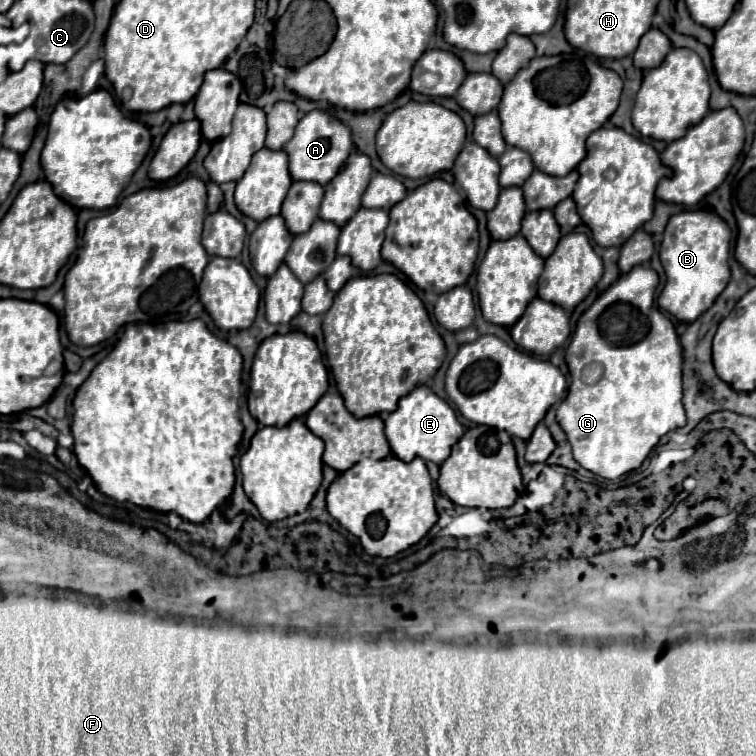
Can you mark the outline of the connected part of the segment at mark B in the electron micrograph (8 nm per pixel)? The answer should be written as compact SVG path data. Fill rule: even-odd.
M687 210L671 216L659 252L667 282L657 298L657 304L681 322L695 322L703 312L707 312L731 278L727 264L729 240L731 232L725 220L721 220L715 212Z

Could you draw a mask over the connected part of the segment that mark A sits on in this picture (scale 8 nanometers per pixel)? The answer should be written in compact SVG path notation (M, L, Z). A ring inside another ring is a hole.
M313 110L299 120L293 138L285 144L283 150L289 156L289 174L293 180L307 180L325 186L325 182L329 182L345 164L345 158L349 156L351 148L353 140L349 128L333 116L329 116L327 112Z

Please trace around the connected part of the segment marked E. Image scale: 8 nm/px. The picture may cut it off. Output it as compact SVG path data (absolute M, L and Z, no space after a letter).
M417 386L413 392L401 398L397 410L391 412L385 420L385 436L389 440L391 452L403 462L423 458L443 464L449 458L451 448L461 440L463 432L465 428L457 420L455 410L427 386Z

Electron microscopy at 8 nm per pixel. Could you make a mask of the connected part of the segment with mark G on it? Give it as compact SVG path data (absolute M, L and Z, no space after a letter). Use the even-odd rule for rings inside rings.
M635 266L629 274L621 274L577 322L573 338L567 346L565 360L571 372L571 386L567 398L557 408L557 422L567 434L569 444L573 446L575 460L589 472L603 478L619 478L635 468L647 458L653 446L669 430L685 426L685 410L681 404L681 344L673 324L667 316L655 310L655 288L659 276L649 266ZM587 364L601 364L603 376L595 384L585 384L581 372Z

